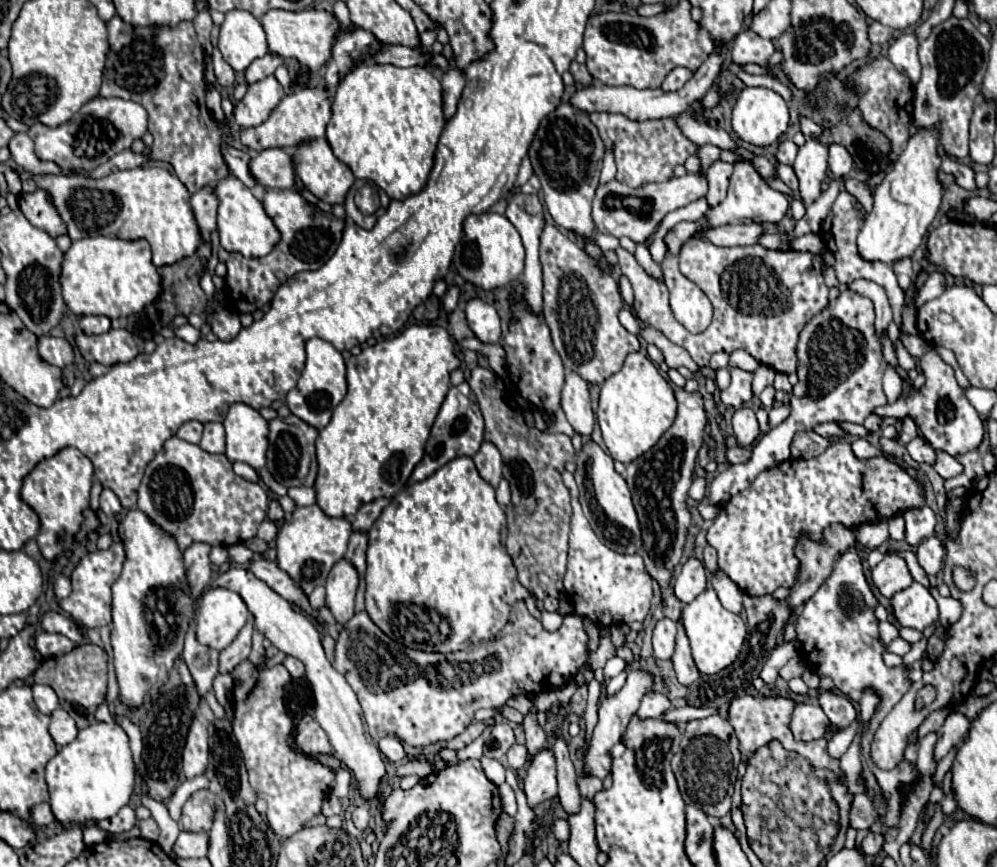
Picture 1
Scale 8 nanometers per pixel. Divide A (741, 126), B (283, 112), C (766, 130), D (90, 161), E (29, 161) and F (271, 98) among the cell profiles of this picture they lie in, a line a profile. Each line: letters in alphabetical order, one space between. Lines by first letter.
A C
B
D
E
F

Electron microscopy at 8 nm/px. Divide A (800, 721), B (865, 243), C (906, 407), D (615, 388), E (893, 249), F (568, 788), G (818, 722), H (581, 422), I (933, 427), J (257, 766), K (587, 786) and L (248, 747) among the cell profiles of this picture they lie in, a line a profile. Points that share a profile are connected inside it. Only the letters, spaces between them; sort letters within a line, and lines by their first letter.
A G
B E
C I
D
F
H
J L
K

